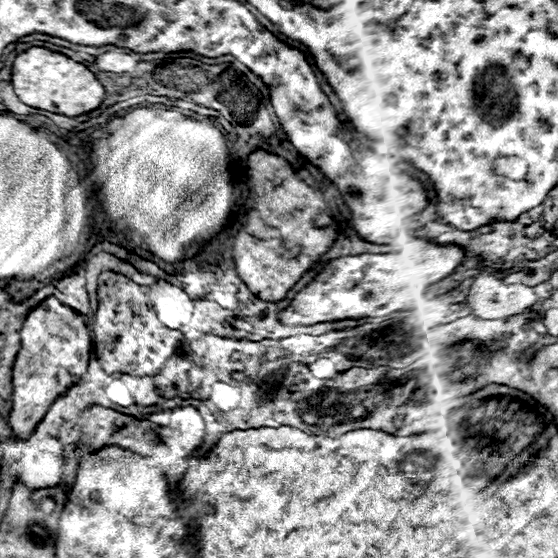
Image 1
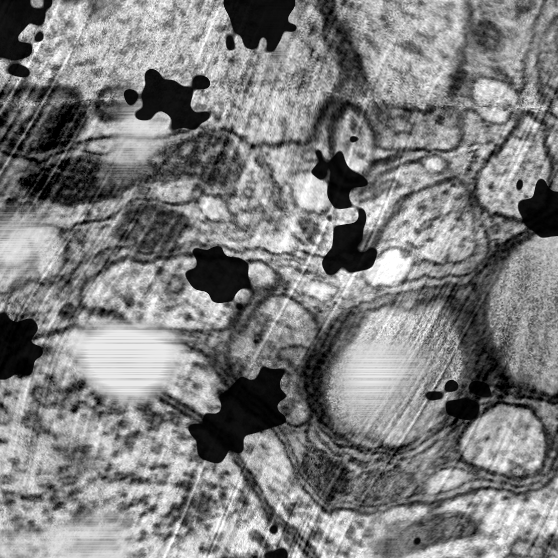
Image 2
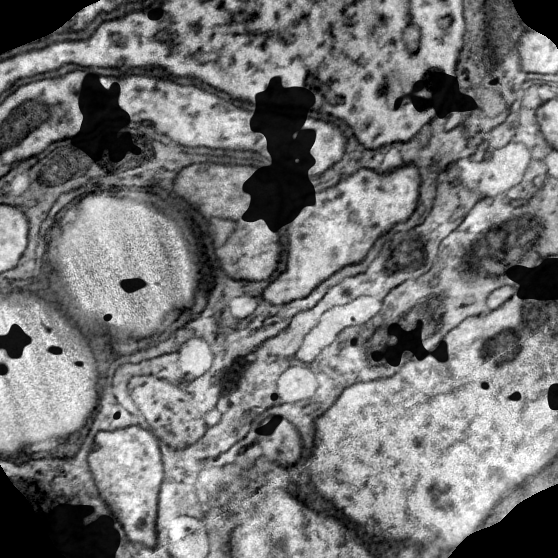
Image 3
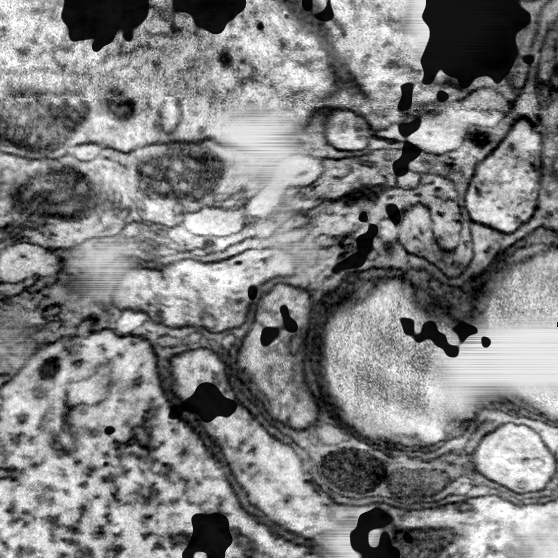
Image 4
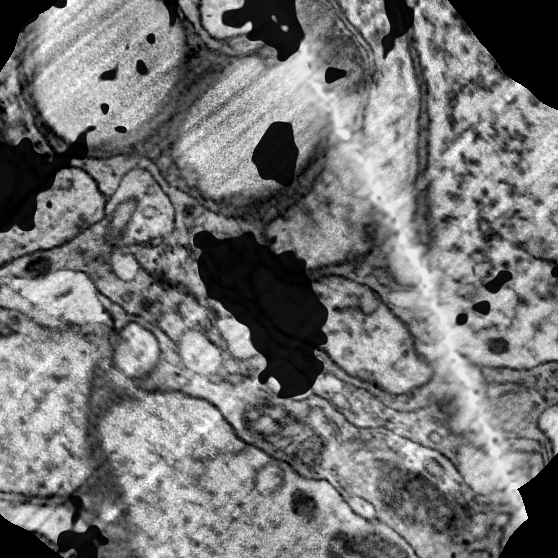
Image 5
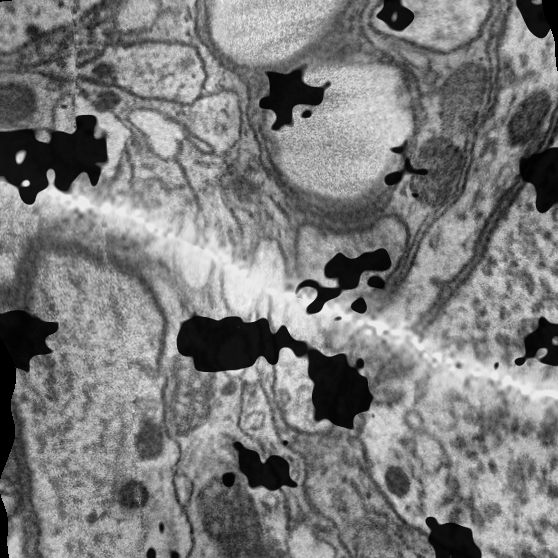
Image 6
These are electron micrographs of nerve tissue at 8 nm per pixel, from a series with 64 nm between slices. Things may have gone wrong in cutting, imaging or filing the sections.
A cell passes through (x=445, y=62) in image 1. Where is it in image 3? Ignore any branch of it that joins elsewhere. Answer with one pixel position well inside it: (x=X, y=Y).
(x=304, y=3)

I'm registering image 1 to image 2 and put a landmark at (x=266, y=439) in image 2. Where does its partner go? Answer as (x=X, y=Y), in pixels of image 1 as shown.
(x=300, y=132)

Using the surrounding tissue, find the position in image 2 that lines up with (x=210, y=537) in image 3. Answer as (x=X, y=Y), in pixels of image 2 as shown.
(x=465, y=92)

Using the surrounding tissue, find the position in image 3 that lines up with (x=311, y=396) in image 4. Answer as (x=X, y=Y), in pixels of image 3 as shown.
(x=183, y=198)

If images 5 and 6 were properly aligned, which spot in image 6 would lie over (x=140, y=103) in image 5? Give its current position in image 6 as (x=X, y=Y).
(x=273, y=43)

